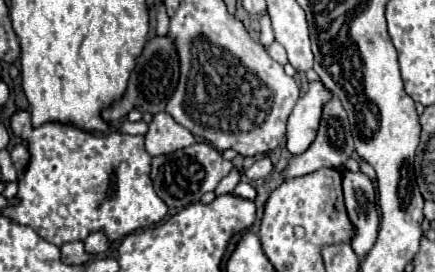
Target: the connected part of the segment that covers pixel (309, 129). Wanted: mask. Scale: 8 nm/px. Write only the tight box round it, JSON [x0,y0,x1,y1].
[287,81,331,155]

